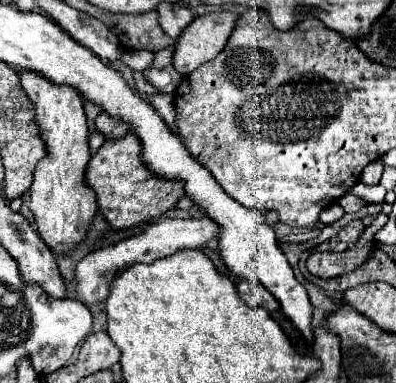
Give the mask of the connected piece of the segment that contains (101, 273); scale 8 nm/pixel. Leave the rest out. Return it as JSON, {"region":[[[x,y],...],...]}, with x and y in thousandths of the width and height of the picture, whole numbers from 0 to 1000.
{"region":[[[402,569],[391,585],[381,585],[366,606],[346,611],[341,621],[306,627],[295,637],[280,637],[260,653],[225,658],[189,700],[189,768],[194,783],[210,789],[220,804],[265,789],[275,757],[270,757],[270,726],[280,721],[285,705],[306,705],[336,684],[391,684],[396,674],[432,668],[457,648],[508,648],[523,632],[543,627],[553,616],[553,585],[538,580],[533,569],[472,569],[472,574],[442,574],[442,569]]]}

